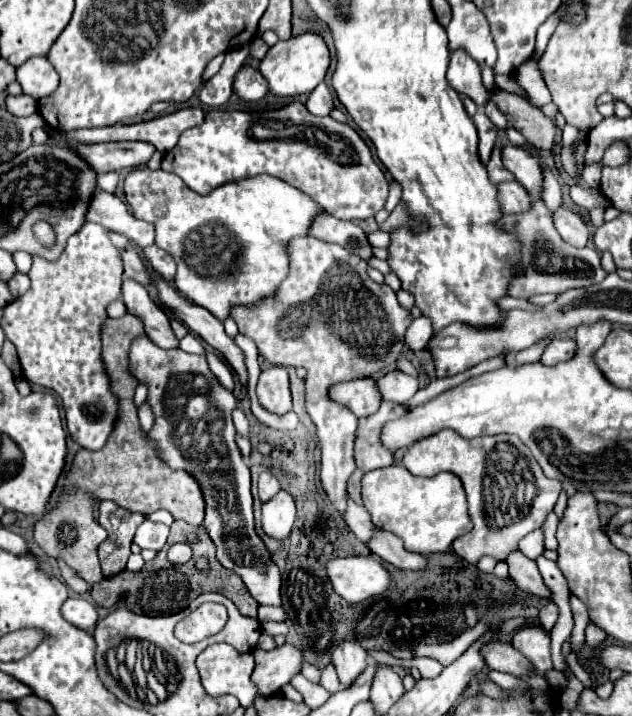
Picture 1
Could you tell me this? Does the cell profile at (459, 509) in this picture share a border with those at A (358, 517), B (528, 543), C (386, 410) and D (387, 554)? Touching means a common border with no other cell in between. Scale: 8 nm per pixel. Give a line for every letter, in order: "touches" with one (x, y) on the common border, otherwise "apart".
A: touches (370, 516)
B: apart
C: touches (367, 473)
D: touches (402, 541)

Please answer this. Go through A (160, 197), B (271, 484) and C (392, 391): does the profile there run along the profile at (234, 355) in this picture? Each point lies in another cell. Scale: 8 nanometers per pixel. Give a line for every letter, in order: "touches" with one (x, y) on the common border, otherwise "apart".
A: touches (196, 303)
B: apart
C: apart

